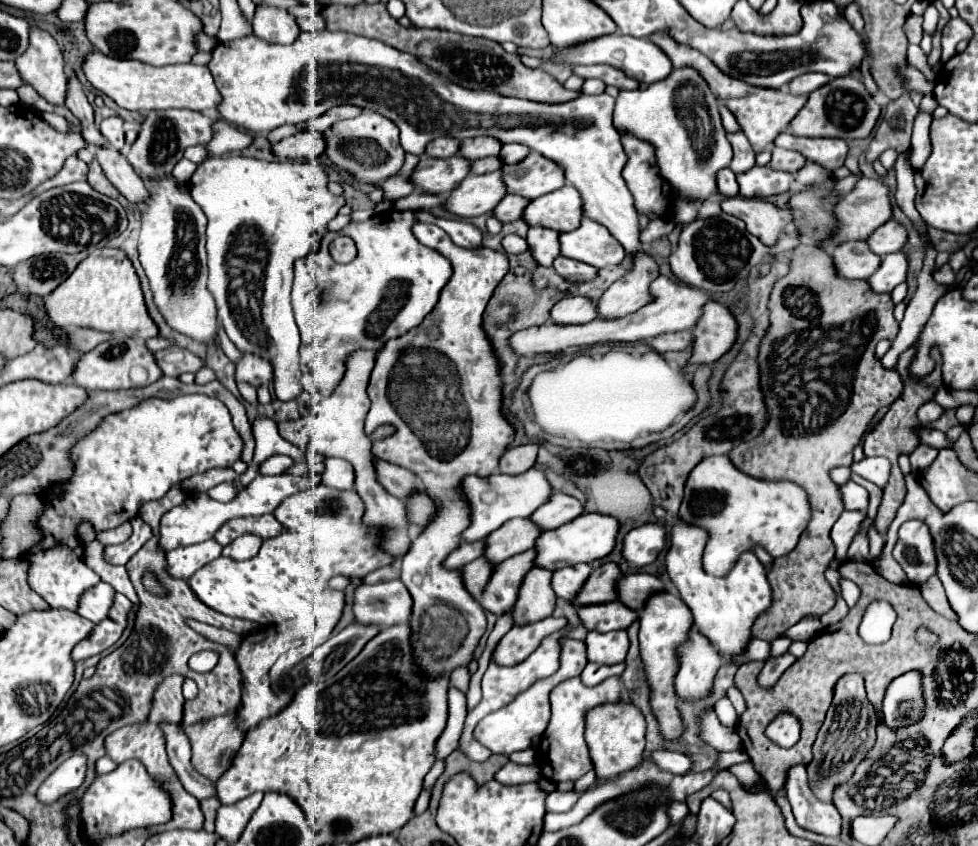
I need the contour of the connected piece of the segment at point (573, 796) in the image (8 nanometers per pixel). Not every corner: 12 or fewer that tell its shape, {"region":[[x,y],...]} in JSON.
{"region":[[552,791],[546,811],[566,813],[586,791]]}

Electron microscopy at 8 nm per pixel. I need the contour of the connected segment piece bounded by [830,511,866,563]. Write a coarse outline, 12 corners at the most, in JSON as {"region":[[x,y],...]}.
{"region":[[844,511],[834,523],[830,537],[836,559],[846,561],[852,537],[866,513]]}

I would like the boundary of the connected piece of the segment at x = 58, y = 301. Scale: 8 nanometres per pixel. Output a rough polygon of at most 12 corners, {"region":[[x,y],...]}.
{"region":[[120,249],[92,251],[44,297],[56,327],[158,335]]}

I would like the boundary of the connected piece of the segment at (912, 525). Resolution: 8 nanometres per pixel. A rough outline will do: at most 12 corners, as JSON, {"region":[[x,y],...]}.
{"region":[[902,523],[892,557],[910,583],[936,573],[928,527]]}

